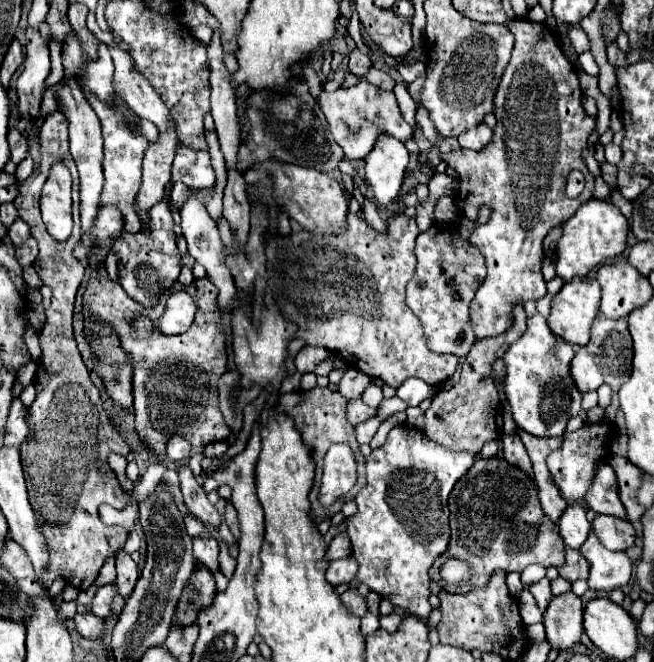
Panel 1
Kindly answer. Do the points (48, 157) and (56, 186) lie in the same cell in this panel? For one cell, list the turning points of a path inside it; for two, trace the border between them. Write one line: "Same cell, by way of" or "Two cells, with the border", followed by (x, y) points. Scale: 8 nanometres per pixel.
Two cells, with the border (64, 240), (71, 236), (73, 230), (71, 199), (71, 183), (73, 178), (69, 169), (61, 160), (52, 166), (47, 182), (44, 184), (39, 203)

